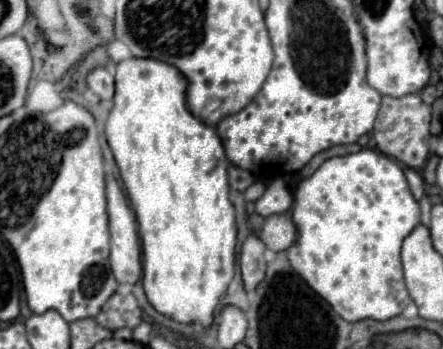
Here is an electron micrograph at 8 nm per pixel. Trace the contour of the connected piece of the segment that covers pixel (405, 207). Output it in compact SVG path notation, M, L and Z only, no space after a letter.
M364 148L356 154L328 158L310 178L298 182L294 192L292 220L298 230L296 242L288 248L292 268L344 320L390 320L408 306L410 294L404 286L400 246L404 238L420 224L420 204L410 194L406 176L402 168L394 164L394 160L370 148Z

